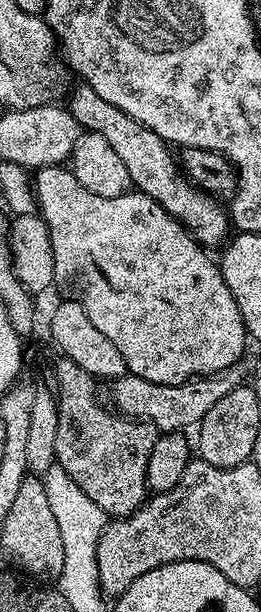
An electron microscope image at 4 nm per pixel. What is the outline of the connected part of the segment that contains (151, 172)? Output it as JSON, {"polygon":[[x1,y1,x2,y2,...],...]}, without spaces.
{"polygon":[[81,83,85,84,79,85,77,89,74,87,68,93,69,113,75,118,75,122,81,124,82,129,103,134,103,138,107,138,108,144,118,152,119,158,123,158,123,162,127,165,127,174,131,174,132,187,159,202,159,206,163,206,167,214,176,218,197,239,198,244,209,250,224,245,231,232,231,221,226,205,202,188,196,188,188,180,181,171,174,149,166,140,159,138,155,130,143,126,143,122,136,120,132,111,126,110,120,103,112,104,107,97,97,96,96,90,89,85,92,83]]}

